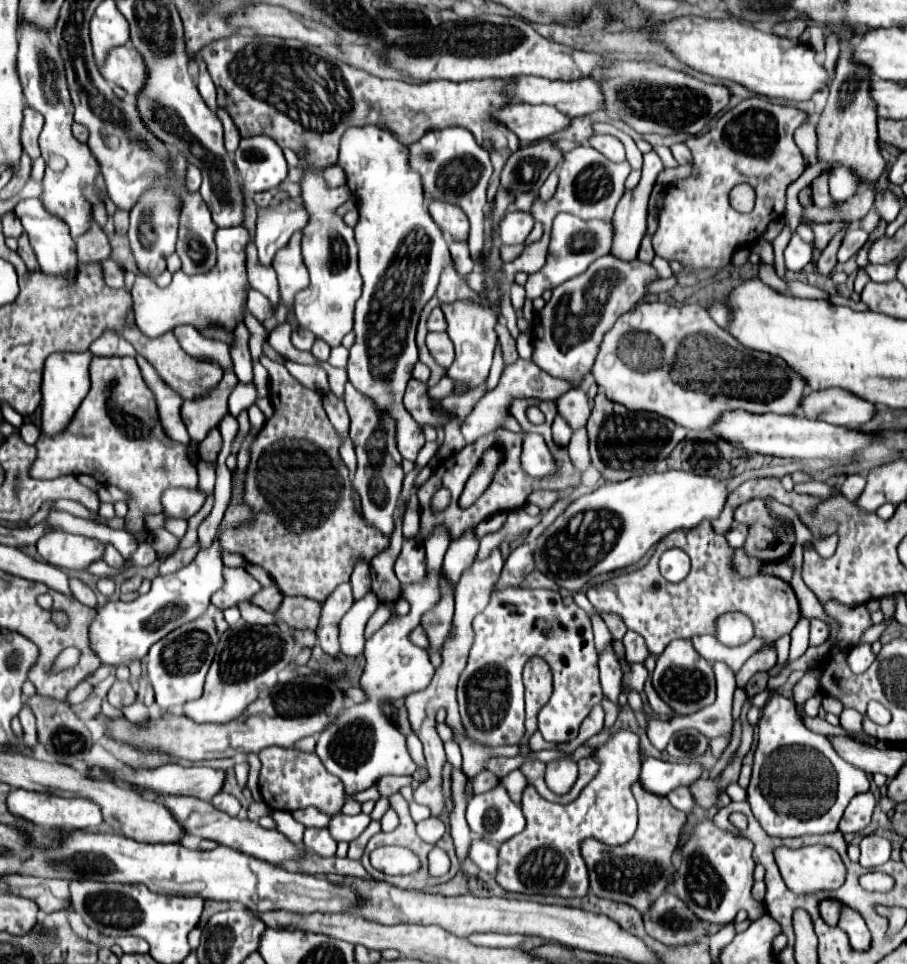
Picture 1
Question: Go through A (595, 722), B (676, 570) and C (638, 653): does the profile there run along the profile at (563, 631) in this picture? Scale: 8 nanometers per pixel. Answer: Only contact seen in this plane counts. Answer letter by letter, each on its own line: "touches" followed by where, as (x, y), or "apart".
A: touches (580, 725)
B: apart
C: apart

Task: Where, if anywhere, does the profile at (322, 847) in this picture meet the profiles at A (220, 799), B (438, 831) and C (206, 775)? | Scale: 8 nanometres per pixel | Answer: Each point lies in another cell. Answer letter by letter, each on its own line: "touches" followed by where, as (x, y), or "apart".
A: apart
B: apart
C: apart

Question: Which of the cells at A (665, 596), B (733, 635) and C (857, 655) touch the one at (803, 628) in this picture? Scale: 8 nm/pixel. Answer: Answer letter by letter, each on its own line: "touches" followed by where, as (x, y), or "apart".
A: touches (794, 625)
B: apart
C: apart

